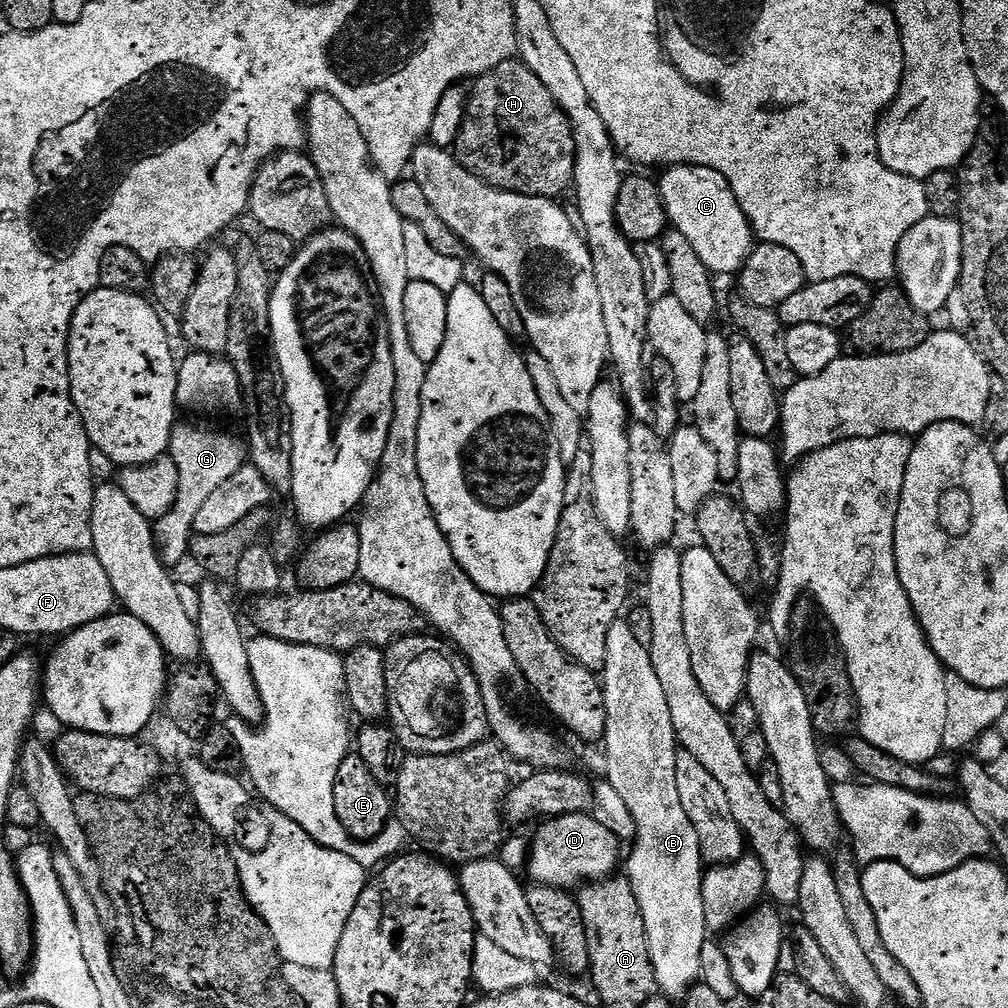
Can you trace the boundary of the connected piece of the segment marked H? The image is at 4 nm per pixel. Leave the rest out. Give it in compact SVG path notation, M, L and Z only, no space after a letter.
M519 58L504 60L498 66L494 66L494 70L490 70L485 76L475 77L473 88L470 88L468 97L468 109L464 115L462 122L462 130L458 134L454 145L454 155L459 160L462 167L470 170L480 180L485 180L490 186L500 188L504 192L513 192L514 194L522 194L523 196L547 196L549 198L560 198L564 191L573 187L576 179L576 143L574 142L574 134L570 122L566 118L566 114L560 109L559 102L550 94L550 90L546 90L546 86L542 84L542 78L538 78L538 74L534 74L534 70L530 70Z

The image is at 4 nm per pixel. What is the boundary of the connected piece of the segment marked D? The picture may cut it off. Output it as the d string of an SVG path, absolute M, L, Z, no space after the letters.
M580 812L569 816L558 816L545 819L540 826L536 837L532 840L532 853L528 856L528 872L533 876L533 881L536 884L545 884L551 888L576 890L585 884L609 879L619 869L616 868L619 864L621 867L622 852L620 856L620 848L622 848L622 841L614 834L610 834L610 830L606 830L606 826L602 826L602 822L598 822L595 815Z

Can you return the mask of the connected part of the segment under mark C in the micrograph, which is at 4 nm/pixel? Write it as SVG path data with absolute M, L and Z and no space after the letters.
M677 164L665 172L668 173L659 177L658 183L671 227L689 240L713 274L739 273L754 247L754 233L726 178L718 170L693 164Z

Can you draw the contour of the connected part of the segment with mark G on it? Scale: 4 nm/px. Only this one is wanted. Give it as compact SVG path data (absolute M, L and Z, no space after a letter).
M180 422L172 429L167 455L171 456L174 466L178 466L178 494L172 509L162 519L155 521L154 531L160 561L166 566L173 566L172 564L180 564L184 559L189 559L194 518L198 518L198 510L202 510L206 498L210 498L218 486L223 486L227 480L234 478L234 474L238 474L238 470L246 466L246 444L241 437L239 440L216 428Z

